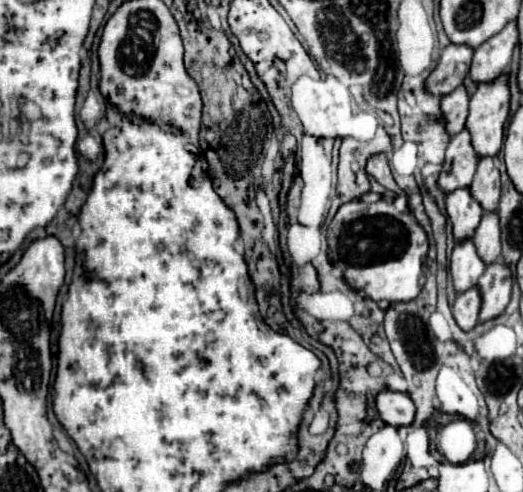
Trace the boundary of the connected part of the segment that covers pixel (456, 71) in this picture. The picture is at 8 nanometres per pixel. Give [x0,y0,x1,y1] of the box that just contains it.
[426,45,474,97]

